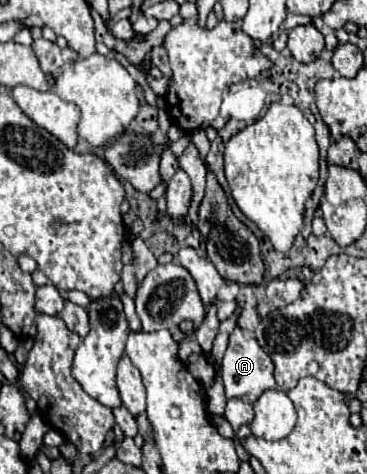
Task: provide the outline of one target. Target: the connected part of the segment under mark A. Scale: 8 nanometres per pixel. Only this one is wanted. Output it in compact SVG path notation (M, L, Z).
M236 326L230 334L230 342L228 342L228 350L222 358L222 380L224 380L224 390L226 390L226 398L238 398L242 402L250 402L254 404L262 392L276 388L274 382L274 362L270 360L270 356L260 348L256 338L246 338L244 330L240 326Z

